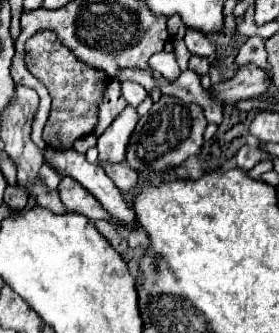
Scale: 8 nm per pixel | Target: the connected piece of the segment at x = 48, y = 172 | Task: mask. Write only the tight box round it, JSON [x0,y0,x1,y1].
[40,163,62,189]

